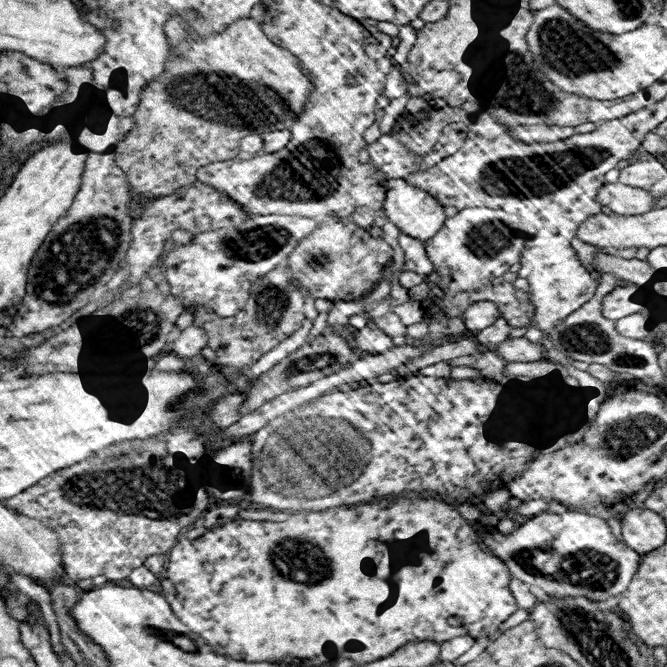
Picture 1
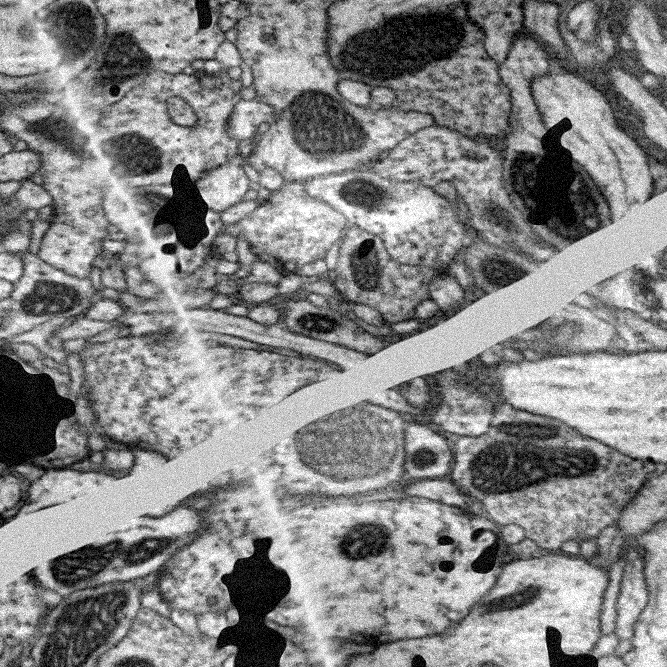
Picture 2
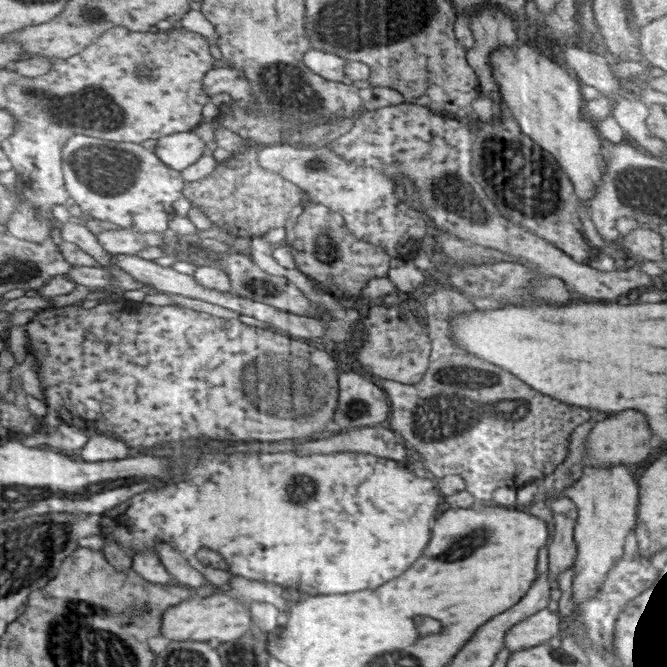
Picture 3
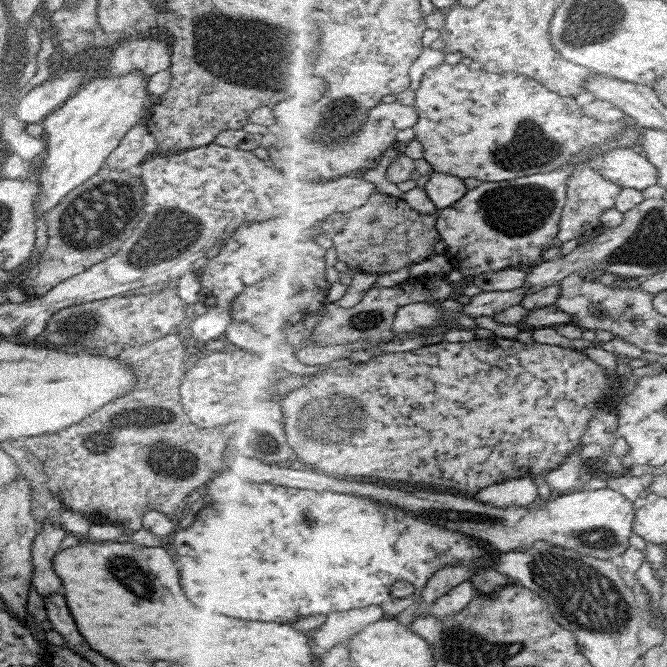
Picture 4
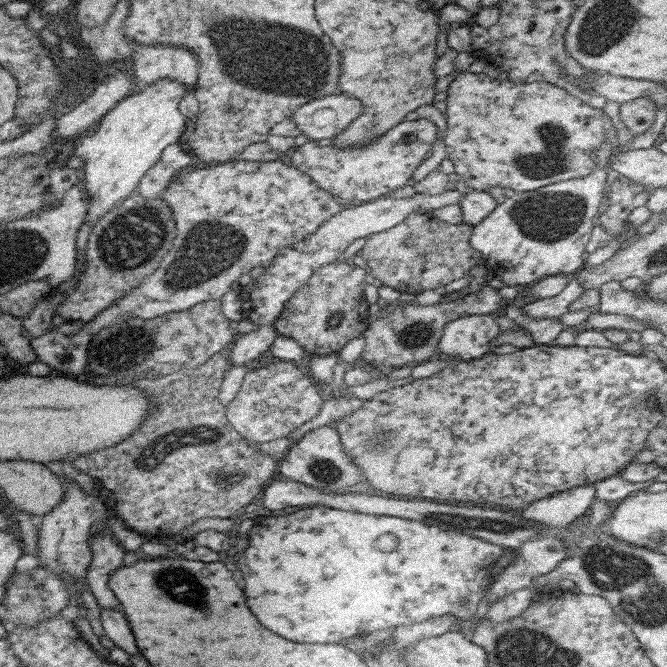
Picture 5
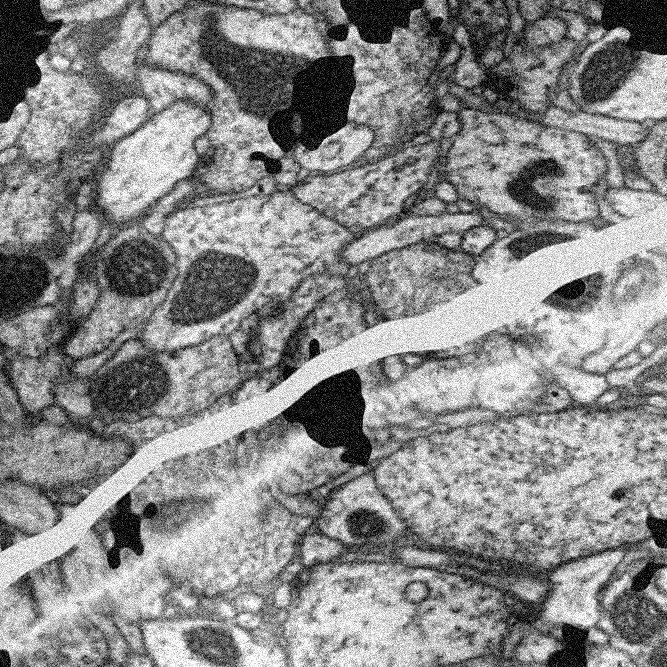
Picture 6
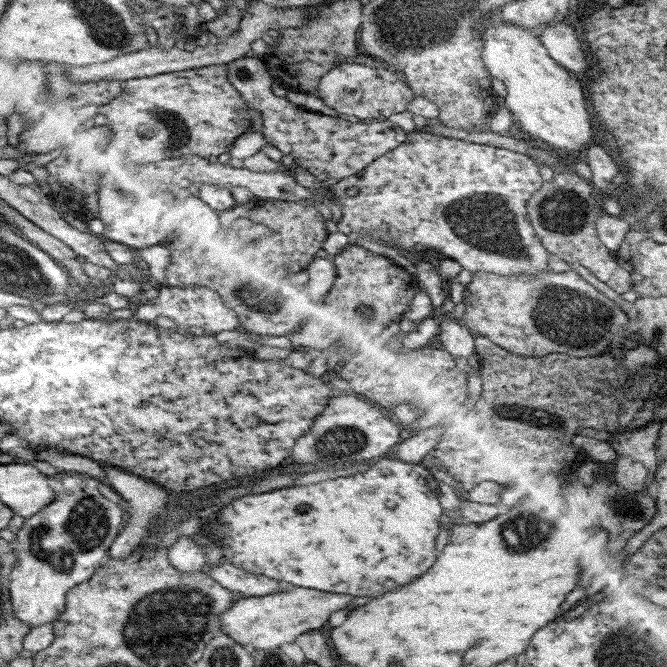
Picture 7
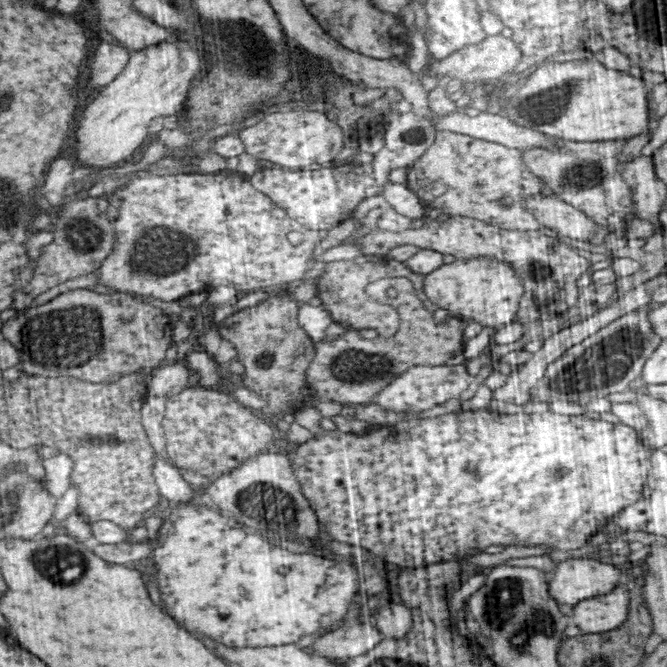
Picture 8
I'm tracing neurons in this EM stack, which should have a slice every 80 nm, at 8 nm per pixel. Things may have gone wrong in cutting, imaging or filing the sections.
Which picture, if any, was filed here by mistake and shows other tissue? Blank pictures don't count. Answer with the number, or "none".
none

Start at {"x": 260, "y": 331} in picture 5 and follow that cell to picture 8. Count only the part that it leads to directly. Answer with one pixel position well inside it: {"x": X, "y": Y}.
{"x": 168, "y": 381}

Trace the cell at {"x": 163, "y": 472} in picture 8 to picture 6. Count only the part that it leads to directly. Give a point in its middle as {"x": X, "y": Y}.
{"x": 313, "y": 548}

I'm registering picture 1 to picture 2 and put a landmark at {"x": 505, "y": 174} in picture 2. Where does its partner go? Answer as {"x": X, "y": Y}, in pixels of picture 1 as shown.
{"x": 126, "y": 232}

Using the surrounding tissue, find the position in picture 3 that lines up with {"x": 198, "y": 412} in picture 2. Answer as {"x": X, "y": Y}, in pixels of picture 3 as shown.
{"x": 155, "y": 390}

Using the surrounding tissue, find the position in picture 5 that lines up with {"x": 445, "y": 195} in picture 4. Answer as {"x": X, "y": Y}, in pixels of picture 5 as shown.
{"x": 478, "y": 207}

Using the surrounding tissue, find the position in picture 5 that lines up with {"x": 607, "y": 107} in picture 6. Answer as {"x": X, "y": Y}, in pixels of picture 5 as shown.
{"x": 598, "y": 66}

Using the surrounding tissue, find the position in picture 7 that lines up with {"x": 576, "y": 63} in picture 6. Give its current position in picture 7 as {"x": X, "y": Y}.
{"x": 123, "y": 8}

